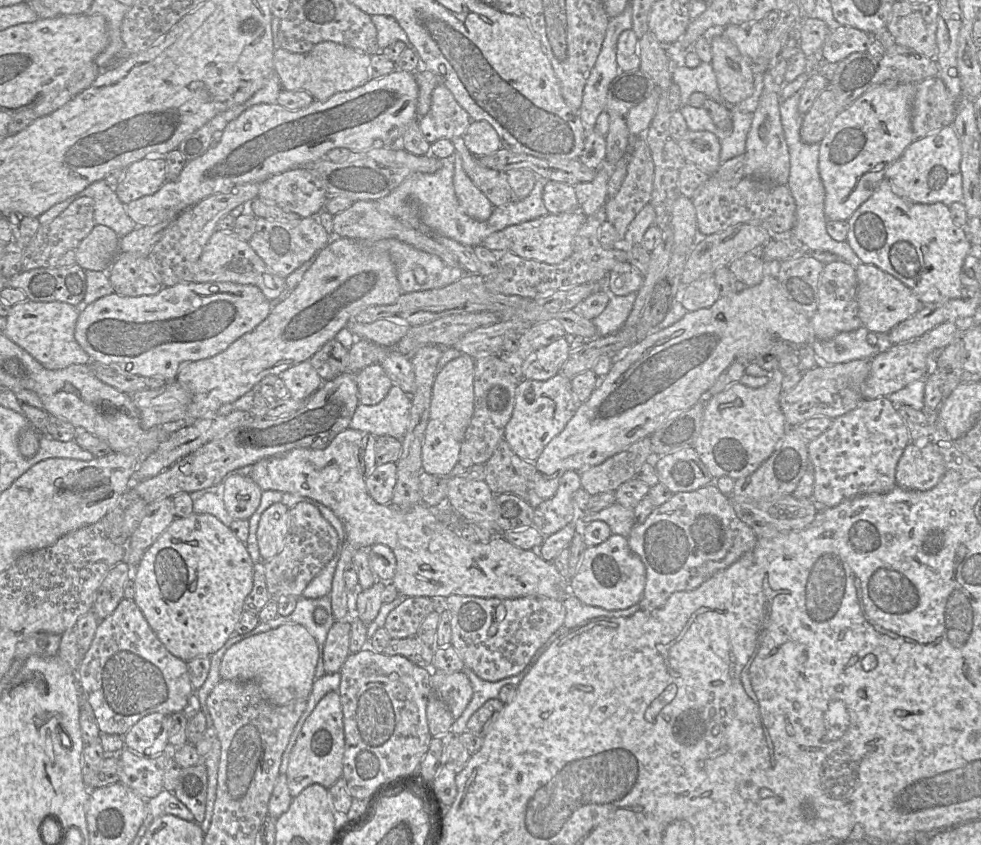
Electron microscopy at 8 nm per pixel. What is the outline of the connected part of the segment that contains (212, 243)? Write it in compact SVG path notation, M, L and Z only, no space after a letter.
M219 230L212 234L203 249L197 264L197 274L194 277L194 282L232 282L254 285L270 301L277 298L286 285L285 278L280 277L268 268L247 241L241 239L234 231L224 232Z

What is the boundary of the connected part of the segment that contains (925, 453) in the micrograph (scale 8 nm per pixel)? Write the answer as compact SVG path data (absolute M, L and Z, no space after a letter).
M911 441L896 467L896 484L907 491L929 491L946 472L945 461L932 441Z

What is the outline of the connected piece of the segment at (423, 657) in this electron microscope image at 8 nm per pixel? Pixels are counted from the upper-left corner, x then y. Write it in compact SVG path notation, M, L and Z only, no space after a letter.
M411 636L401 639L392 638L383 653L392 656L400 655L421 668L431 669L434 650L416 636Z

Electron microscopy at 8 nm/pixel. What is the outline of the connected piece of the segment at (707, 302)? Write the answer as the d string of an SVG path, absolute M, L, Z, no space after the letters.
M713 275L699 278L680 289L676 300L689 311L696 311L712 306L720 297Z

